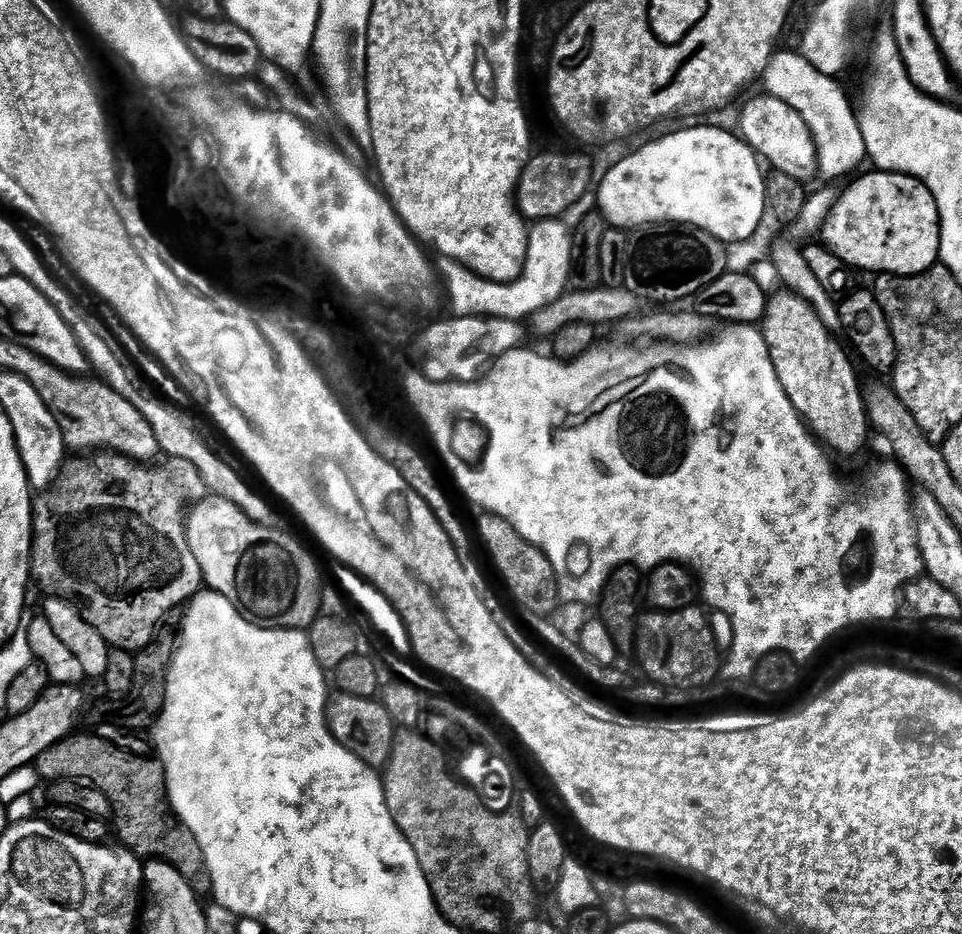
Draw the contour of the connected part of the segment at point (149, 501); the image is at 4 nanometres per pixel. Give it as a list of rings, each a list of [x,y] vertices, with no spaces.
[[[96,450],[91,454],[80,454],[77,460],[69,459],[61,467],[57,477],[51,485],[35,497],[32,506],[32,554],[30,557],[30,576],[45,593],[45,597],[53,600],[61,600],[67,604],[72,604],[80,611],[80,616],[113,649],[136,654],[145,648],[156,635],[161,627],[160,619],[167,612],[172,612],[176,607],[187,605],[188,601],[201,591],[204,584],[204,575],[198,566],[198,558],[190,550],[188,541],[188,530],[186,527],[186,507],[184,508],[184,496],[180,493],[180,488],[176,485],[176,480],[164,468],[151,468],[151,463],[141,462],[131,456],[124,456],[121,452],[111,450]]]

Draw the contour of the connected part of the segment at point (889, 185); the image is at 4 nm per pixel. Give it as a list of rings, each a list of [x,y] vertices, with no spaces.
[[[871,171],[865,176],[857,175],[851,181],[853,184],[841,196],[839,193],[835,197],[822,229],[824,247],[830,249],[849,269],[865,268],[871,274],[916,276],[934,267],[940,258],[940,215],[932,195],[924,184],[912,176],[901,172]]]

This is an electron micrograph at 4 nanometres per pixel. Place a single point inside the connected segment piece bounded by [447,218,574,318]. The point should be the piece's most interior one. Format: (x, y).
(545, 278)

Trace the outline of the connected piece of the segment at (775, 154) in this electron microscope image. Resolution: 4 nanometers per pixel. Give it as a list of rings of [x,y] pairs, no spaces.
[[[767,94],[746,101],[740,112],[738,132],[757,157],[764,162],[769,160],[775,171],[790,174],[790,178],[801,182],[817,179],[820,163],[810,126],[806,126],[806,122],[802,122],[802,114],[798,114],[798,110],[790,110],[786,102]]]

